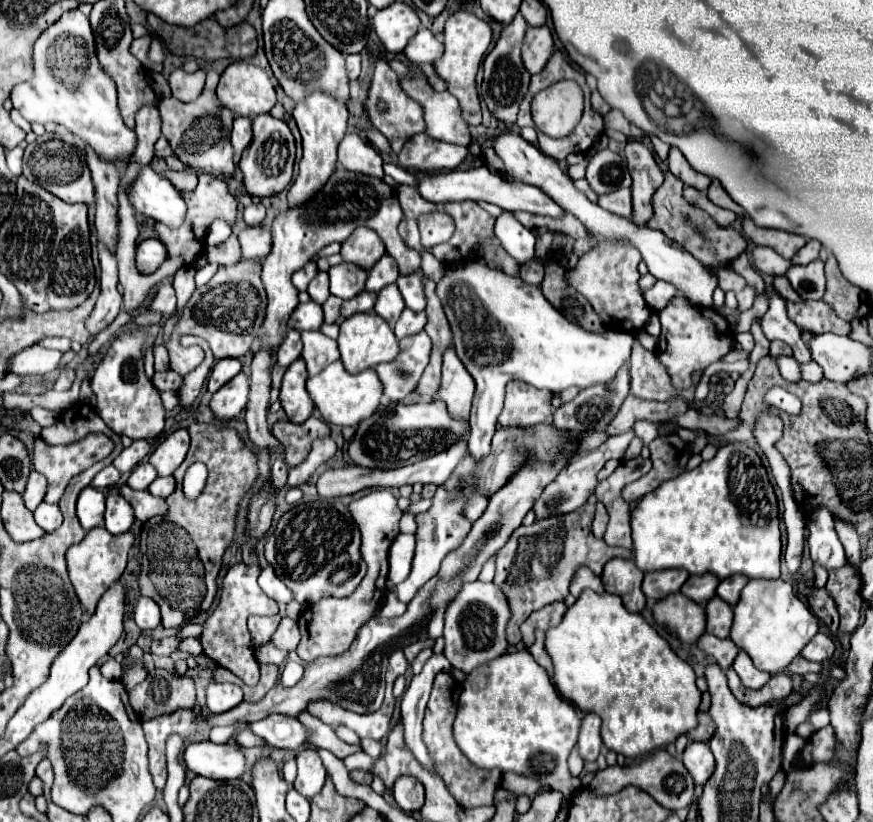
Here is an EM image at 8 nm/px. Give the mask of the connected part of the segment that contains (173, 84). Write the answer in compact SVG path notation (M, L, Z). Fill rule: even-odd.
M174 69L168 77L172 95L184 103L194 101L204 87L204 79L206 79L206 71L198 69L196 73L186 73L182 69Z

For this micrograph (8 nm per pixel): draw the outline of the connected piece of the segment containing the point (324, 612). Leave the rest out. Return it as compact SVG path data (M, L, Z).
M372 489L368 495L352 501L348 505L354 521L360 527L362 533L362 557L368 565L368 573L362 579L362 583L356 587L356 591L350 597L338 599L338 597L324 597L318 603L310 605L298 619L298 627L302 633L300 645L296 649L298 657L306 663L314 661L320 656L336 656L346 651L352 641L356 639L358 629L374 617L378 611L382 597L386 595L386 577L388 577L388 549L392 541L400 533L400 517L402 511L396 505L396 497L386 489Z

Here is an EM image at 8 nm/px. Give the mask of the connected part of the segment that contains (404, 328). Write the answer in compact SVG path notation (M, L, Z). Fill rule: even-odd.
M404 309L402 315L400 315L400 319L394 325L394 333L396 333L398 339L402 339L406 335L420 333L424 329L424 325L426 325L426 313L424 311L416 313L412 309Z

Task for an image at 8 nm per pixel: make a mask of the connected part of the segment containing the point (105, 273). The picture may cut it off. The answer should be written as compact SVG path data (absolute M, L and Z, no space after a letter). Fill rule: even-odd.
M98 241L98 255L100 255L100 265L102 265L102 275L100 275L100 297L98 303L92 311L92 315L86 321L88 331L92 337L106 329L116 315L120 313L122 307L122 295L118 293L118 261L114 251L110 251L102 241Z

